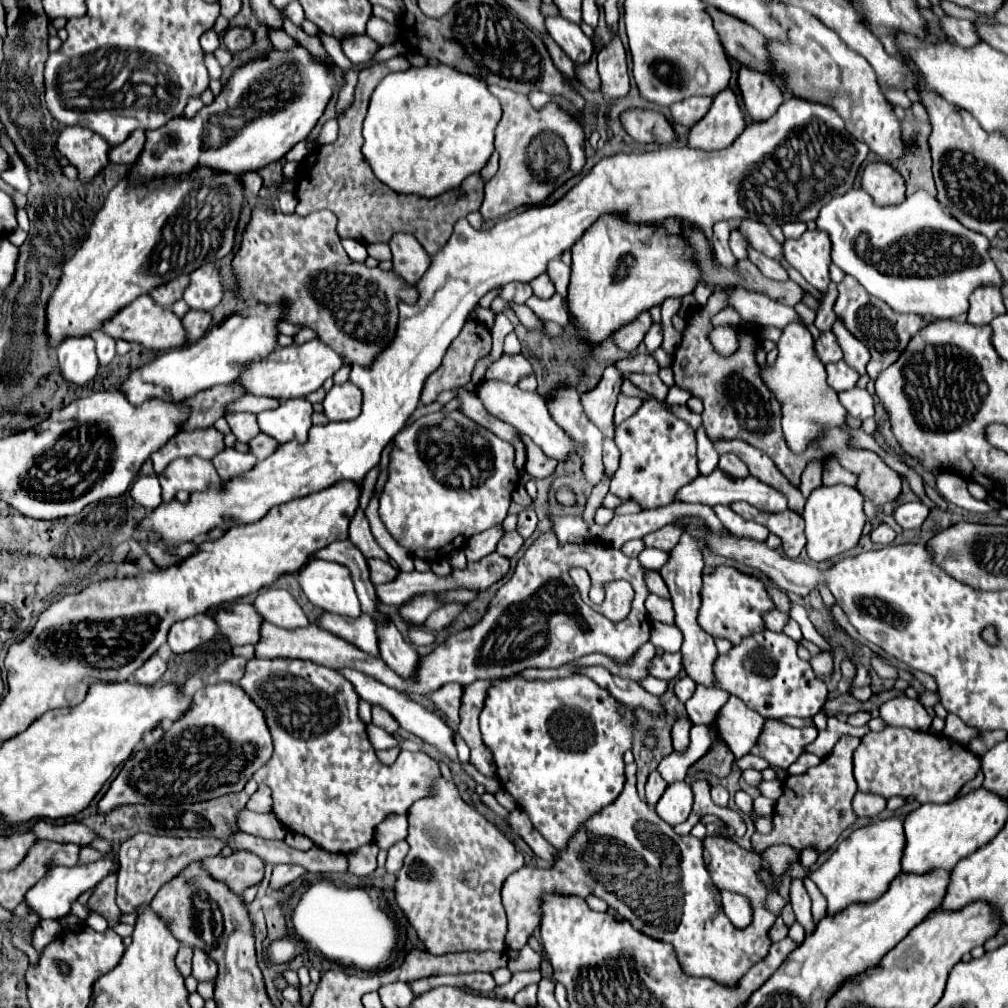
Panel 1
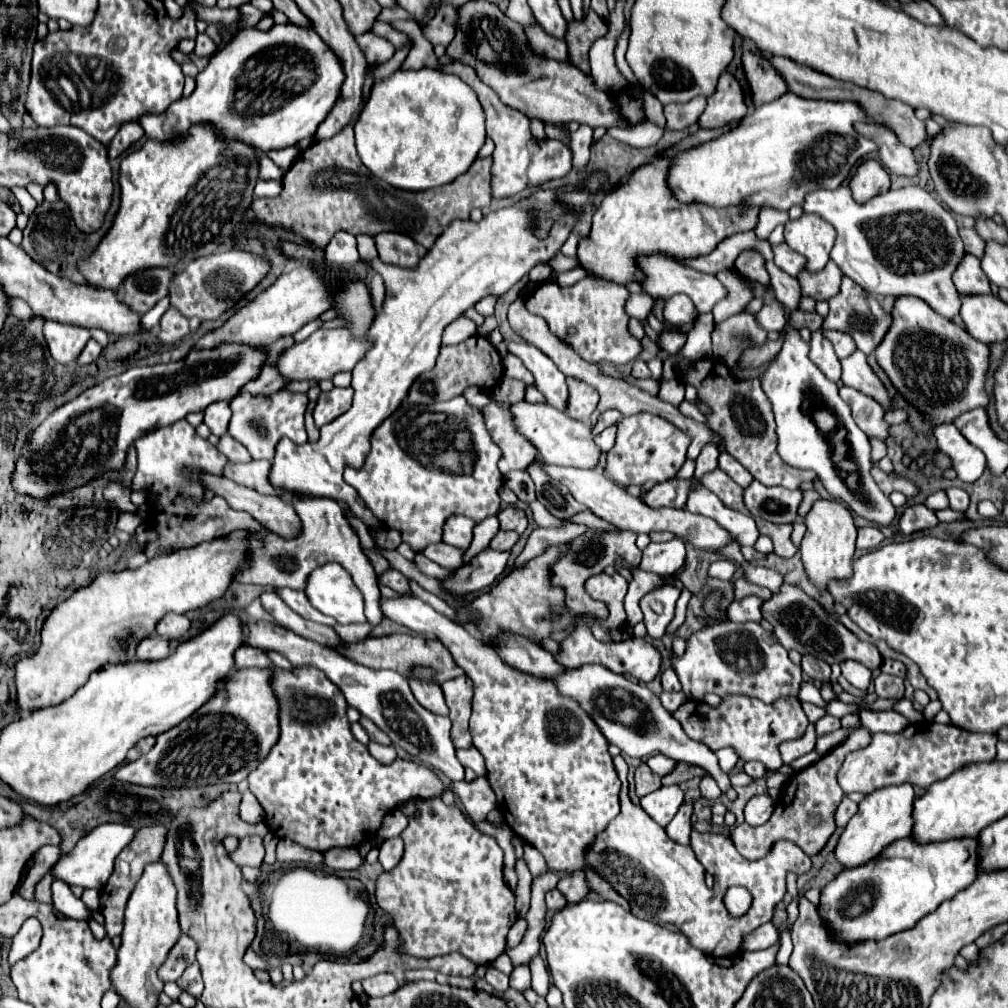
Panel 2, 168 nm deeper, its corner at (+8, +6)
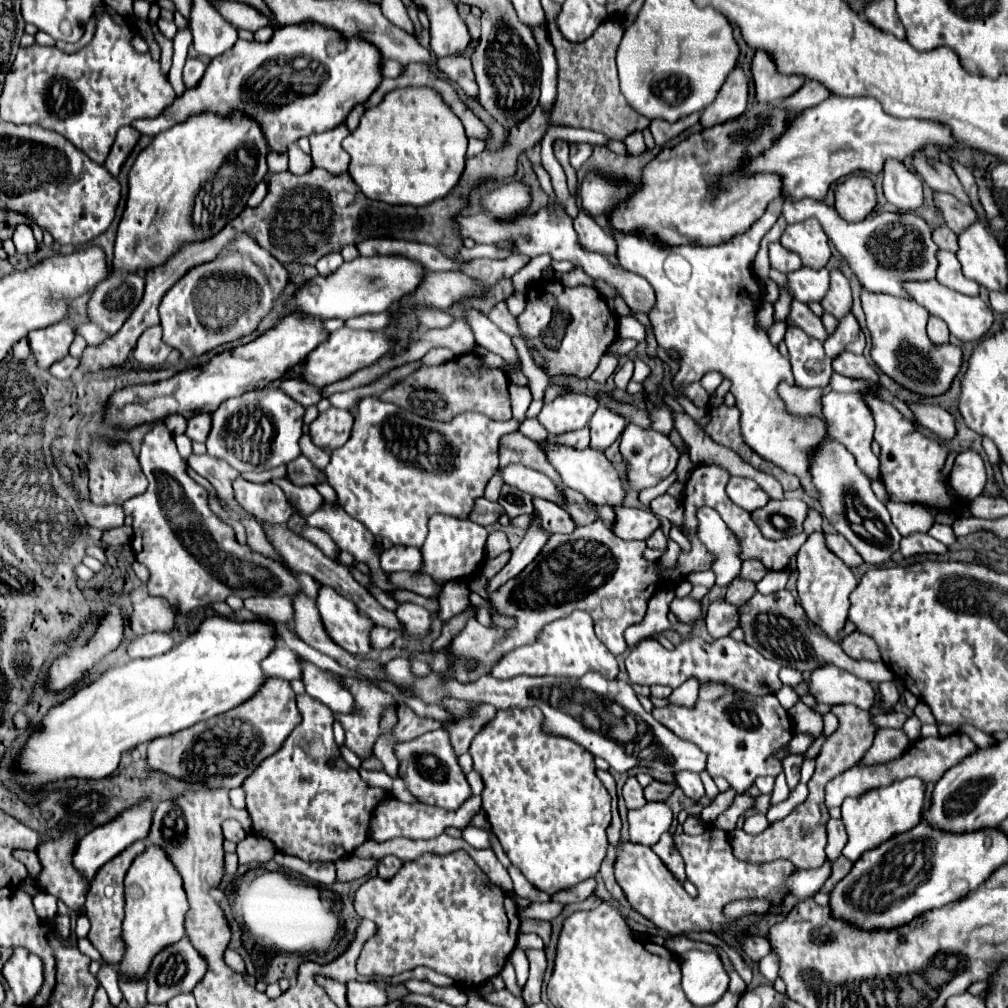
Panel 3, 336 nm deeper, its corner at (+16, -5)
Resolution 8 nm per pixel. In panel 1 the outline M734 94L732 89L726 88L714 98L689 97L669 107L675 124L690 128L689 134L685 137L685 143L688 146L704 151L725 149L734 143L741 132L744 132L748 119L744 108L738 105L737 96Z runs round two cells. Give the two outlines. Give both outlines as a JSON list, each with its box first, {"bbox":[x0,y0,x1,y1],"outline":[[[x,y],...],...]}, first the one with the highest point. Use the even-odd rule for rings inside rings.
[{"bbox":[688,88,748,151],"outline":[[[726,88],[713,98],[708,113],[689,129],[688,146],[704,151],[725,149],[744,132],[748,119],[734,94]]]},{"bbox":[669,97,713,128],"outline":[[[689,97],[684,101],[672,104],[669,111],[671,111],[671,117],[674,119],[675,124],[691,128],[708,113],[712,102],[713,97]]]}]

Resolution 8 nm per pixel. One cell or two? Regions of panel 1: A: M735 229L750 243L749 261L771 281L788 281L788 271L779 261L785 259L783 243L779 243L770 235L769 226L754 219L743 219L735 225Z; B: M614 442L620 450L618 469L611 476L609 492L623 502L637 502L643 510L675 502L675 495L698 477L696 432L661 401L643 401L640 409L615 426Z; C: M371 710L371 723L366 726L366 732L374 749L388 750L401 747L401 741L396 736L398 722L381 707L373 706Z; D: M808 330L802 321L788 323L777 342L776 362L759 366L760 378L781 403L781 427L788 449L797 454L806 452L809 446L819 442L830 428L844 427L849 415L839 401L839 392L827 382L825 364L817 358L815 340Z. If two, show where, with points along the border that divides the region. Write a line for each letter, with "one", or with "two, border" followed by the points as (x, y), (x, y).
A: two, border (751, 248), (756, 248), (778, 262)
B: one
C: two, border (371, 723), (380, 726), (389, 734), (395, 735)
D: one

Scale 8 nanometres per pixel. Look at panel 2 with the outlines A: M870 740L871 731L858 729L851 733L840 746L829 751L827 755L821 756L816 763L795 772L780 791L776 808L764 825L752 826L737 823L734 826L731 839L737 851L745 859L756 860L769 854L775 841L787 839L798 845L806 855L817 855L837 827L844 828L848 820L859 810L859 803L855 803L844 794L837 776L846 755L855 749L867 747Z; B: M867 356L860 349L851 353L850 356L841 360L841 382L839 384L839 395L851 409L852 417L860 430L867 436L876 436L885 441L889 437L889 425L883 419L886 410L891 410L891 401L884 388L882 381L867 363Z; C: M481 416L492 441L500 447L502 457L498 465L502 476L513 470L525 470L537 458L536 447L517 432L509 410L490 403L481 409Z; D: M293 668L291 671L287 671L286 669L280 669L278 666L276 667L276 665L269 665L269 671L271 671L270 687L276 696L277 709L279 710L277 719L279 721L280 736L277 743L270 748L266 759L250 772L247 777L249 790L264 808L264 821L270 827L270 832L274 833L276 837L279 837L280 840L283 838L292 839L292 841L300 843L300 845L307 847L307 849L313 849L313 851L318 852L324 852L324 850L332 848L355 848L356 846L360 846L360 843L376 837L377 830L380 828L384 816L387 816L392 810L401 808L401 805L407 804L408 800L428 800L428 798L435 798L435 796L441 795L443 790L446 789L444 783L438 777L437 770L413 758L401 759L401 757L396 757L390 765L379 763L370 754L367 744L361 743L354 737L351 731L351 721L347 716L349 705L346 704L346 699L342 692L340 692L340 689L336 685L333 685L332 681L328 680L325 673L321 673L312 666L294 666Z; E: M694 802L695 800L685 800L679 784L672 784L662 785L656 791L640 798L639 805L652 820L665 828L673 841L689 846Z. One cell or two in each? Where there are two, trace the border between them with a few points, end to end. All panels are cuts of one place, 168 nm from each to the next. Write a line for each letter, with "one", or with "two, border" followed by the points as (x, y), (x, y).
A: two, border (844, 794), (834, 813), (834, 821), (837, 826)
B: two, border (840, 383), (857, 388), (871, 396), (885, 410)
C: one
D: one
E: two, border (685, 800), (675, 814), (664, 827)

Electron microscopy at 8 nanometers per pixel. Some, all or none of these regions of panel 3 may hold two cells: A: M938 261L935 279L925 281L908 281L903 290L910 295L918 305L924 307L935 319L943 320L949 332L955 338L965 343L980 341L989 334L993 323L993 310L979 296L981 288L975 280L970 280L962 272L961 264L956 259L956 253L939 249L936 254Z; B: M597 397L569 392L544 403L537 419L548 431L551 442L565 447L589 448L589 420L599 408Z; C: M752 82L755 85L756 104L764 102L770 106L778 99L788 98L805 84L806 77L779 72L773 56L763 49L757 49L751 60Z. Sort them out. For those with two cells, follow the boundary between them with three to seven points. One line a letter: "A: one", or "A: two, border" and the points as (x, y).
A: two, border (934, 279), (952, 289), (968, 295), (978, 296)
B: two, border (587, 426), (569, 431), (551, 437)
C: one

